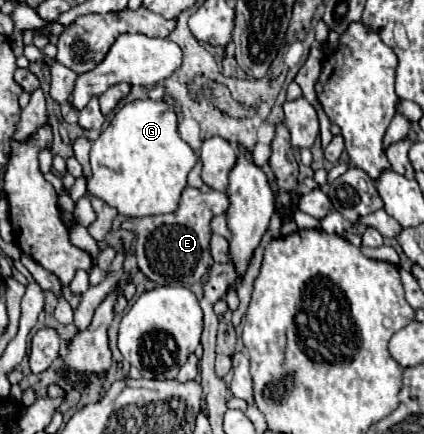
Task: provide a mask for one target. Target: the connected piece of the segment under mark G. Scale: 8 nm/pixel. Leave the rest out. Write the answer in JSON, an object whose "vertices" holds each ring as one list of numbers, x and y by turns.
{"vertices":[[135,100,123,106,109,128,93,140,87,194,105,200,127,218,175,212,179,208,181,192,187,186,187,174,195,162,195,152,177,132,173,108,161,100]]}

